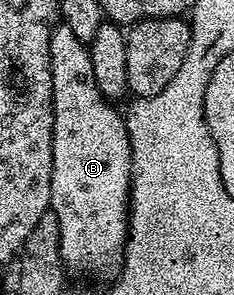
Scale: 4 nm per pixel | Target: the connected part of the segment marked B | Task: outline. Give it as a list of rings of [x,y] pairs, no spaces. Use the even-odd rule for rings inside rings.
[[[60,22],[52,26],[51,40],[49,41],[49,57],[51,58],[51,72],[53,73],[53,97],[55,98],[55,124],[53,125],[53,169],[51,170],[51,205],[59,228],[61,229],[61,253],[64,264],[68,268],[80,267],[83,271],[95,270],[103,275],[106,271],[112,273],[120,270],[123,262],[123,253],[127,246],[127,233],[129,230],[129,200],[131,198],[131,138],[127,132],[127,120],[122,114],[114,111],[112,104],[104,99],[102,93],[97,90],[97,77],[93,77],[93,61],[88,44],[82,43],[77,37],[73,37],[73,29],[69,25]]]

